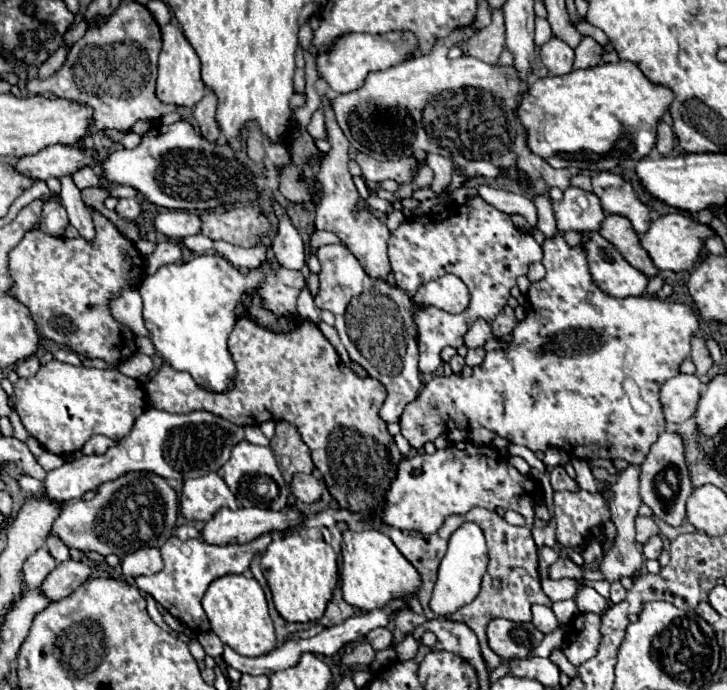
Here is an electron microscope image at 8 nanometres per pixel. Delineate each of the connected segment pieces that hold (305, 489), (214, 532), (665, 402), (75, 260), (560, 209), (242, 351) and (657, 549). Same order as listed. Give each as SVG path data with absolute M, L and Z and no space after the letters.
M296 474L292 478L292 494L306 504L312 504L316 500L320 500L322 494L322 484L312 476L312 474Z
M220 508L208 522L204 522L200 530L200 538L206 544L214 544L214 546L246 544L246 542L252 542L256 536L262 536L264 532L272 532L272 530L286 532L288 528L292 528L292 524L298 526L298 522L300 522L300 512L296 508L288 508L280 512L272 512L266 508L238 508L238 510Z
M678 374L660 388L660 404L666 422L682 424L696 412L702 382L694 374Z
M94 212L94 224L96 244L80 238L56 238L36 230L26 232L20 244L8 254L8 272L12 278L8 294L30 310L42 338L68 346L84 358L102 358L110 364L120 364L132 354L132 332L120 328L108 316L108 300L120 288L136 288L140 284L144 256L102 214Z
M566 188L564 198L560 202L552 202L554 216L558 224L558 232L592 232L598 230L604 212L600 212L600 200L592 196L592 192L584 192L580 188Z
M240 318L228 338L228 352L238 370L232 390L222 394L204 392L196 388L196 382L186 372L172 372L172 368L162 366L158 374L142 386L148 406L172 414L206 410L238 426L284 420L298 428L302 442L312 452L314 466L322 472L338 504L368 508L384 500L384 492L392 476L396 476L396 464L400 464L402 456L378 416L386 392L376 378L358 378L346 368L332 344L308 320L294 332L276 334L248 318Z
M652 536L652 540L648 540L644 544L644 556L652 558L652 560L658 560L660 552L662 552L662 540L660 540L660 536Z

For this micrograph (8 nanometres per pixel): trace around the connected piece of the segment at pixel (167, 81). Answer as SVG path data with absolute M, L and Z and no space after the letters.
M166 24L162 28L162 50L158 58L158 82L156 82L158 100L164 104L194 108L204 94L206 94L206 88L204 88L204 82L200 80L200 58L184 38L182 30L174 24Z

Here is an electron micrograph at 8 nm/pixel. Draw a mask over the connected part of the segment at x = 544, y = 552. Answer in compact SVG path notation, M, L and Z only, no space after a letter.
M542 548L538 552L538 572L540 572L540 578L544 580L548 576L548 568L558 560L558 554L552 550L552 548Z

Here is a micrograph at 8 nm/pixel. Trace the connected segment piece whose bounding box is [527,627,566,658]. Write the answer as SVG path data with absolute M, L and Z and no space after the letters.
M558 627L554 632L545 635L542 642L535 646L527 657L549 657L554 649L561 648L563 646L565 643L565 636L566 632L564 628Z

